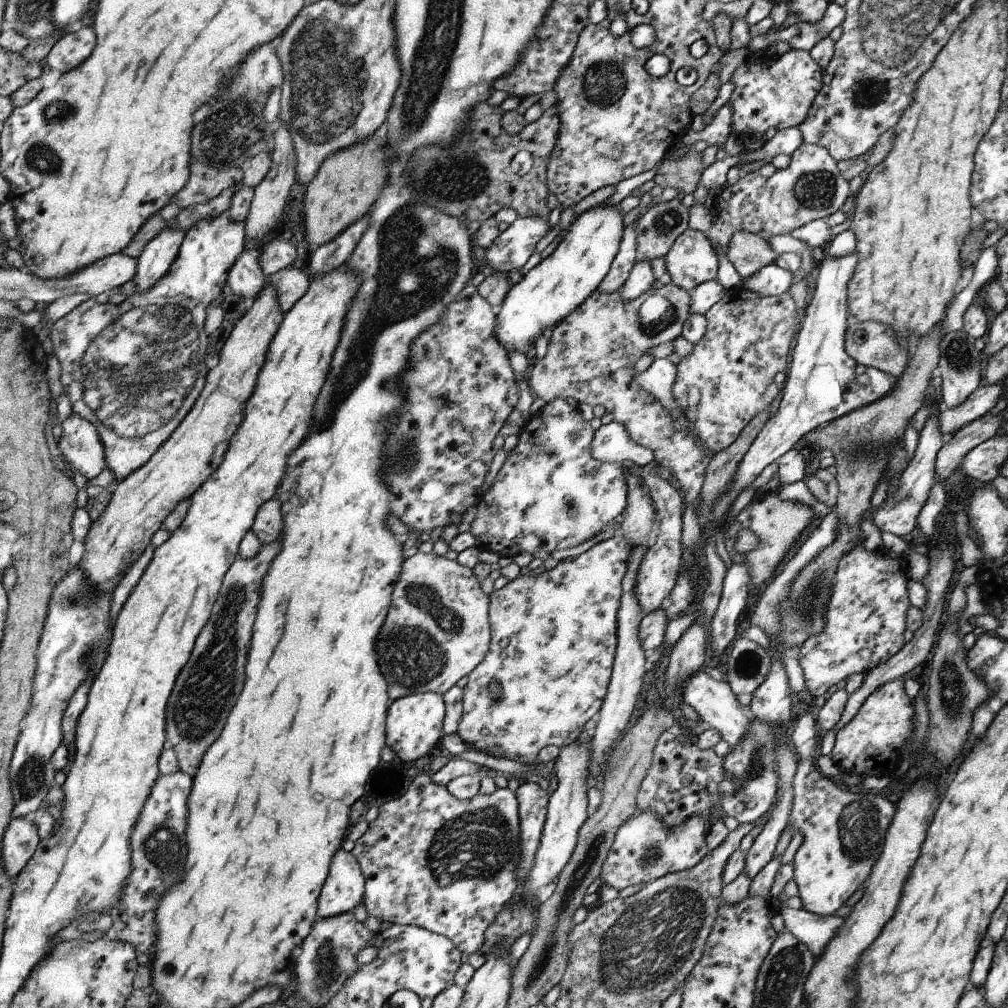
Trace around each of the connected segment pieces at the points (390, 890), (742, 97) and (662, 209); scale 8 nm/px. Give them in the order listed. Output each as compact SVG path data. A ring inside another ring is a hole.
M430 773L429 774L420 774L414 778L412 783L410 784L408 790L405 792L403 796L398 799L392 799L387 801L386 803L379 806L379 814L378 817L369 823L368 829L366 830L365 834L361 836L356 842L353 850L351 851L352 854L355 854L357 857L358 862L362 866L362 870L364 871L365 875L365 901L364 906L368 911L370 916L379 919L381 922L391 922L393 924L399 925L414 925L418 928L425 928L430 932L445 936L446 938L450 938L452 942L456 945L456 948L461 952L461 954L474 954L474 952L483 951L483 943L484 943L484 934L486 930L488 930L488 926L490 926L490 922L494 922L494 918L512 902L512 898L514 898L514 894L516 894L516 884L518 884L518 876L516 876L516 870L518 870L518 862L522 860L522 854L520 854L520 817L518 814L518 801L515 794L512 794L510 790L506 789L496 789L492 794L483 795L483 794L476 794L476 796L472 796L470 800L460 800L456 798L453 794L450 794L450 791L445 786L438 786L438 784L434 784L432 780L430 780Z
M790 49L786 54L757 57L750 54L748 62L740 64L730 82L735 88L729 99L732 108L731 133L738 136L766 134L769 129L797 127L808 118L812 103L823 85L819 64L810 51Z
M680 198L654 204L636 224L638 261L666 258L676 238L688 229L689 208Z

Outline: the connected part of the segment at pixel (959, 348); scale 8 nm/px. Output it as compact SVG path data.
M964 329L945 333L940 342L939 364L936 368L937 375L942 379L942 401L944 408L954 410L956 406L962 406L968 400L970 394L984 384L983 373L985 370L985 358L974 347L975 338L968 336Z

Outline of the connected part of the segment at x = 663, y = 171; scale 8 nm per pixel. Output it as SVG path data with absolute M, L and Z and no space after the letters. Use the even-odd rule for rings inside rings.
M693 148L680 158L673 155L674 153L671 152L653 178L657 189L670 187L678 190L679 193L685 192L686 195L693 193L700 182L702 172L706 170L702 155L695 153Z

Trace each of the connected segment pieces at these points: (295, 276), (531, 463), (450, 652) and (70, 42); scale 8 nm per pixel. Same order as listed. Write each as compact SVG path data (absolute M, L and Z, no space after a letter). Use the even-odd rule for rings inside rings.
M303 264L283 268L267 278L268 284L278 288L281 310L287 313L309 290L309 274Z
M554 399L532 414L517 435L518 444L509 452L492 485L476 506L477 513L469 530L477 538L475 547L498 553L500 557L515 557L523 552L536 554L540 550L552 554L554 550L574 548L594 538L604 526L613 523L626 508L626 474L622 463L592 458L590 444L594 432L590 421L584 420L579 409L564 399Z
M433 551L428 554L417 552L402 563L402 570L398 576L398 582L394 584L394 594L392 594L392 604L390 612L384 620L384 632L380 632L376 640L376 656L378 656L378 666L384 672L384 678L388 682L389 702L396 702L399 698L410 696L411 694L424 694L425 692L435 692L443 695L448 692L462 676L469 675L486 656L491 642L490 619L490 597L481 589L481 580L474 574L474 571L466 566L462 566L456 559L449 560L444 556L437 556Z
M82 27L78 32L66 33L44 58L47 70L68 72L80 66L94 50L96 32L93 27Z

